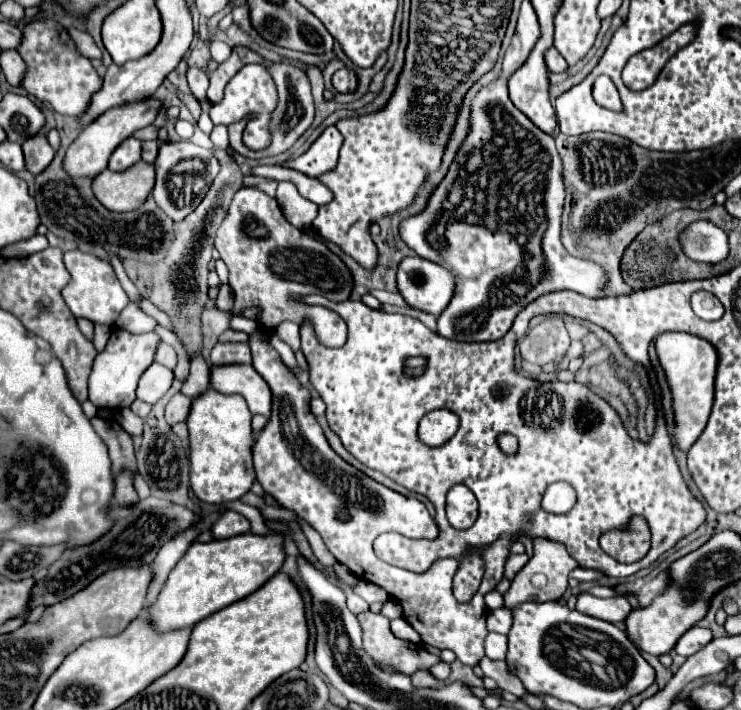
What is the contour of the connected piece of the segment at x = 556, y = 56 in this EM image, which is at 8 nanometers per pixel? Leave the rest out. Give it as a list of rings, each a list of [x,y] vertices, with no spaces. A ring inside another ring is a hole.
[[[550,48],[548,54],[546,54],[546,64],[548,64],[548,70],[550,72],[566,72],[568,64],[566,60],[562,58],[562,54],[556,50],[556,48]]]

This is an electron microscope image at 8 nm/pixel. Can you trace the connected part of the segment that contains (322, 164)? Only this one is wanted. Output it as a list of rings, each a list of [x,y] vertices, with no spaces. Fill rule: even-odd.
[[[328,126],[320,134],[320,138],[302,156],[280,162],[280,164],[286,168],[292,168],[292,170],[298,170],[306,176],[318,178],[320,174],[324,174],[336,166],[340,146],[342,146],[342,134],[336,130],[336,126]]]

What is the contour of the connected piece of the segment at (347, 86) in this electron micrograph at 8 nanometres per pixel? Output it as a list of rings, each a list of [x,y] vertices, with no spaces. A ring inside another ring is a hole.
[[[346,67],[335,72],[332,81],[333,87],[339,93],[348,93],[350,90],[354,90],[354,88],[356,88],[356,74],[354,74],[352,70],[348,70]]]

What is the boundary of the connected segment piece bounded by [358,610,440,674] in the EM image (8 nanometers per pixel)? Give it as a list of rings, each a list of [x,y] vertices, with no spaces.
[[[368,610],[358,614],[358,622],[362,626],[366,652],[386,666],[414,674],[416,670],[426,670],[432,664],[440,662],[438,656],[430,654],[422,646],[396,638],[390,630],[390,620],[382,614],[374,614]]]

